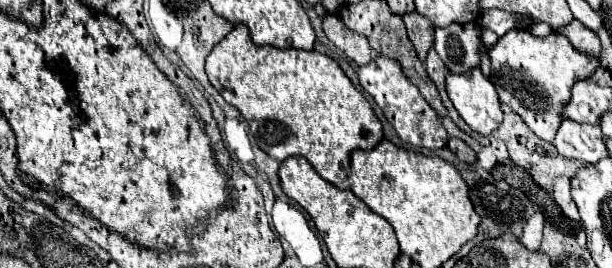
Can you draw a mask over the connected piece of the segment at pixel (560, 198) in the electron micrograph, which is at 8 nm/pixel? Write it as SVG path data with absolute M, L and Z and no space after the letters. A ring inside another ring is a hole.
M558 176L558 178L554 180L552 196L554 196L556 204L560 206L560 210L562 210L568 218L572 218L572 220L580 222L578 208L576 208L576 204L574 204L572 196L570 196L570 178L568 178L568 176Z

